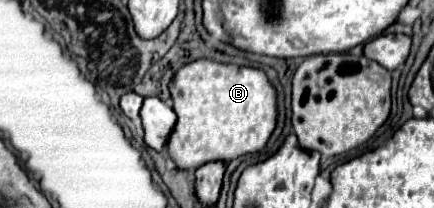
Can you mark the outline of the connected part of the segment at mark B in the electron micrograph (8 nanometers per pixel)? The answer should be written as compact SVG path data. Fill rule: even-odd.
M195 60L185 64L169 84L177 122L169 134L169 160L177 170L195 170L191 160L199 138L199 166L207 162L225 162L263 150L277 122L275 90L261 70L213 60Z

